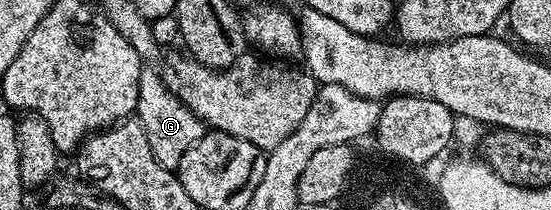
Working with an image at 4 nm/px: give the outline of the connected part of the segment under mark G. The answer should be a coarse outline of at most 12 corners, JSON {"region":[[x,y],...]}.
{"region":[[141,69],[135,117],[162,168],[206,133],[155,69]]}

